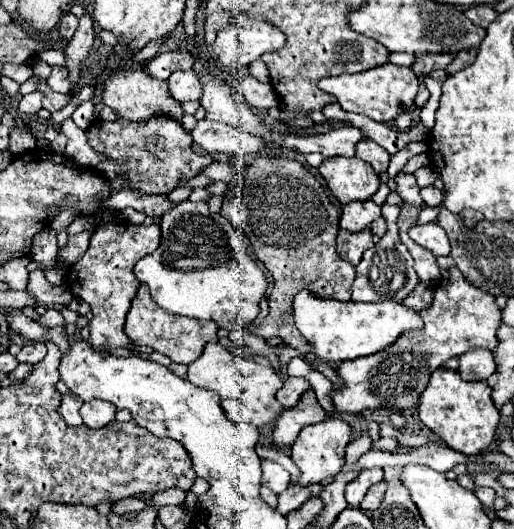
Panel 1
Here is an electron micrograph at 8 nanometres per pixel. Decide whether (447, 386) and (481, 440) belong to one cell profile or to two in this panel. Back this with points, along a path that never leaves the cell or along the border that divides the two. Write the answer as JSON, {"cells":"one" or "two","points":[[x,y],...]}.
{"cells":"one","points":[[486,423]]}

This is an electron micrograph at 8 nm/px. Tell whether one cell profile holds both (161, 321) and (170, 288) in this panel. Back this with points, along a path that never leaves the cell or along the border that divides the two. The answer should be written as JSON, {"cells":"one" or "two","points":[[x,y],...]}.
{"cells":"two","points":[[141,284],[145,284],[149,288],[152,300],[162,310],[178,316],[212,321],[218,325],[219,329]]}

